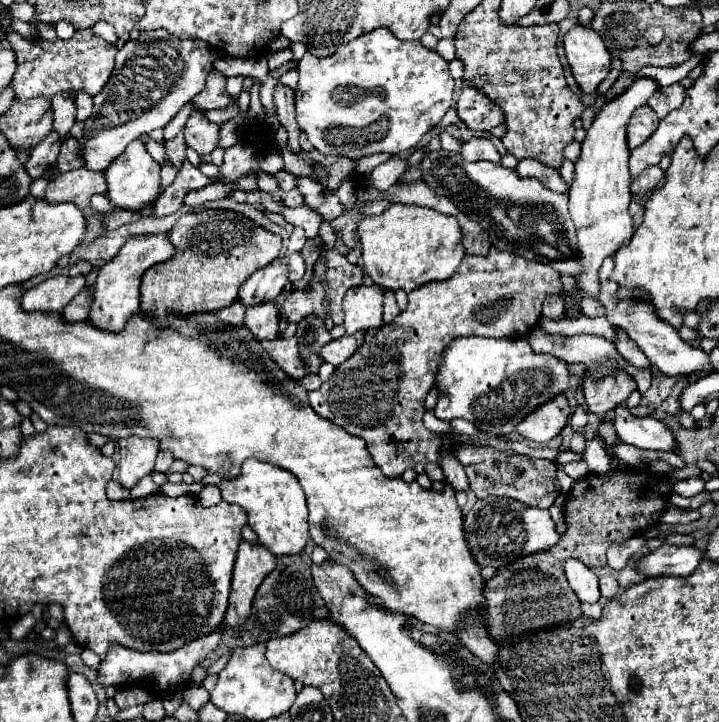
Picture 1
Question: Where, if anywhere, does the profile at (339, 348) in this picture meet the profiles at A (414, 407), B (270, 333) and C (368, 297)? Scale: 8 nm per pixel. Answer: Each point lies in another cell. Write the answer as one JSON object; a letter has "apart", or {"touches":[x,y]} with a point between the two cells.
{"A":{"touches":[352,353]},"B":"apart","C":{"touches":[354,333]}}

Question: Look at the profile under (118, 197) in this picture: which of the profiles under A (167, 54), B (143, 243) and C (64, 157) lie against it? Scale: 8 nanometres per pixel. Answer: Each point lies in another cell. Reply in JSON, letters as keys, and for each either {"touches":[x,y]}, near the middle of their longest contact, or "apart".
{"A":{"touches":[120,153]},"B":"apart","C":"apart"}

